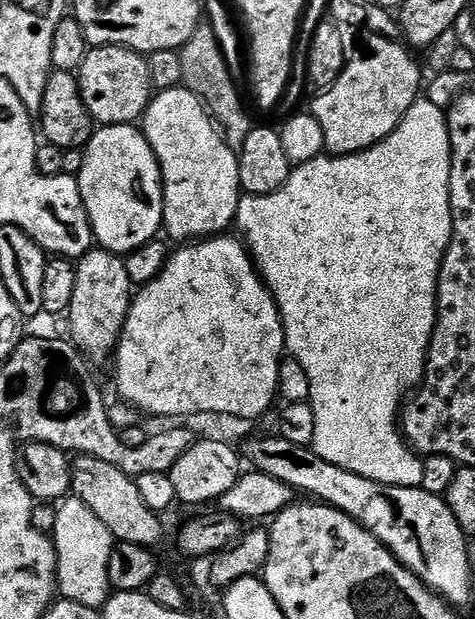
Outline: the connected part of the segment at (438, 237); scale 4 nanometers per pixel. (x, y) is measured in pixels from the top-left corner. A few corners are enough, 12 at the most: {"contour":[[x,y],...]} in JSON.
{"contour":[[443,106],[244,195],[312,450],[421,486],[398,430],[452,240]]}

